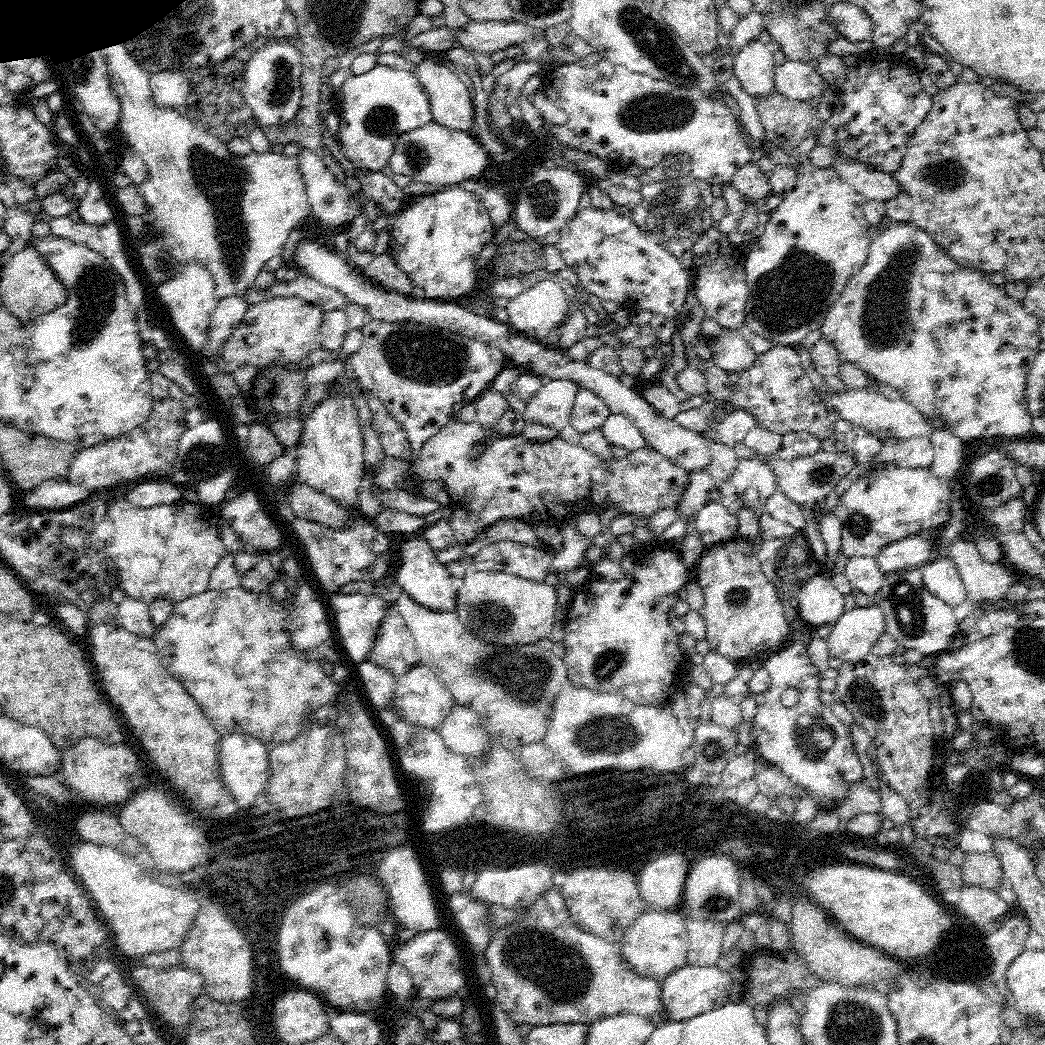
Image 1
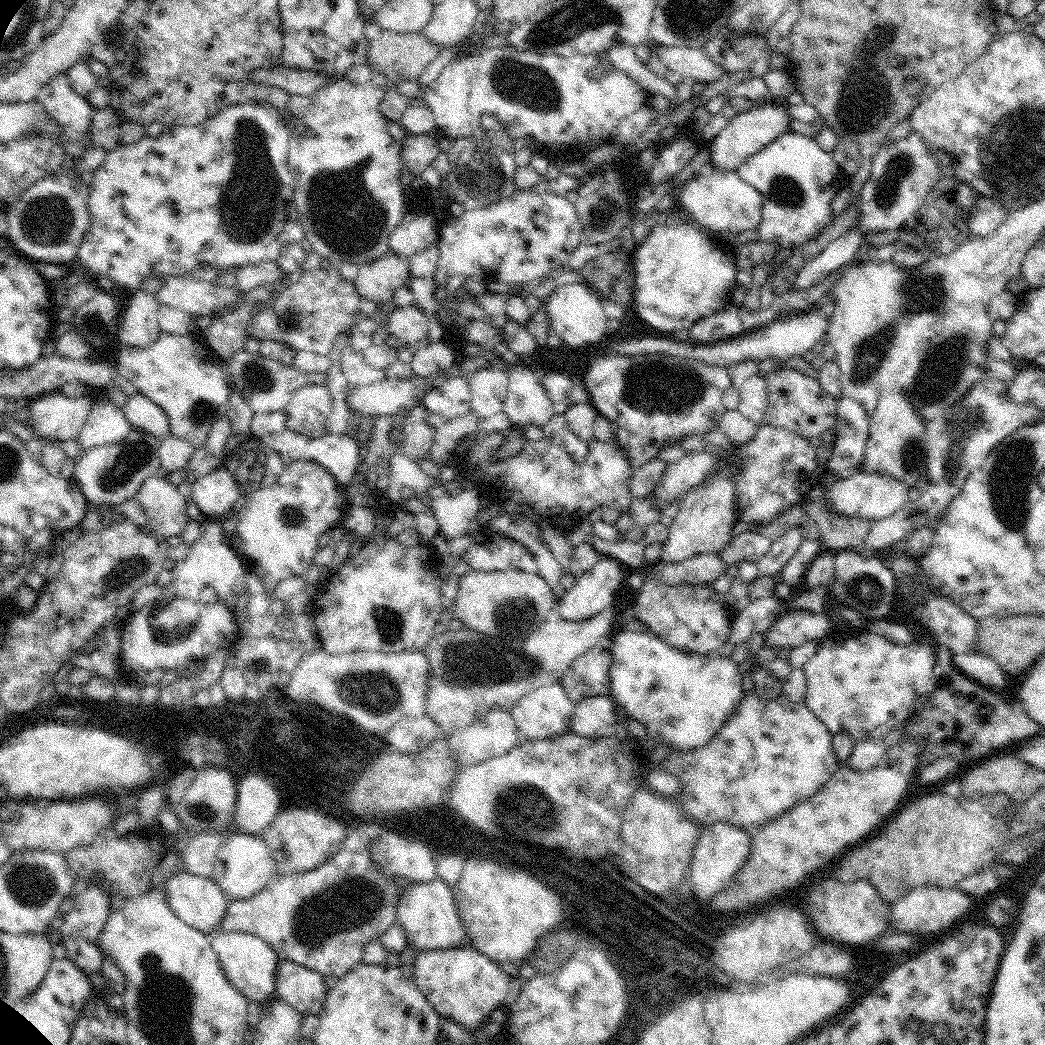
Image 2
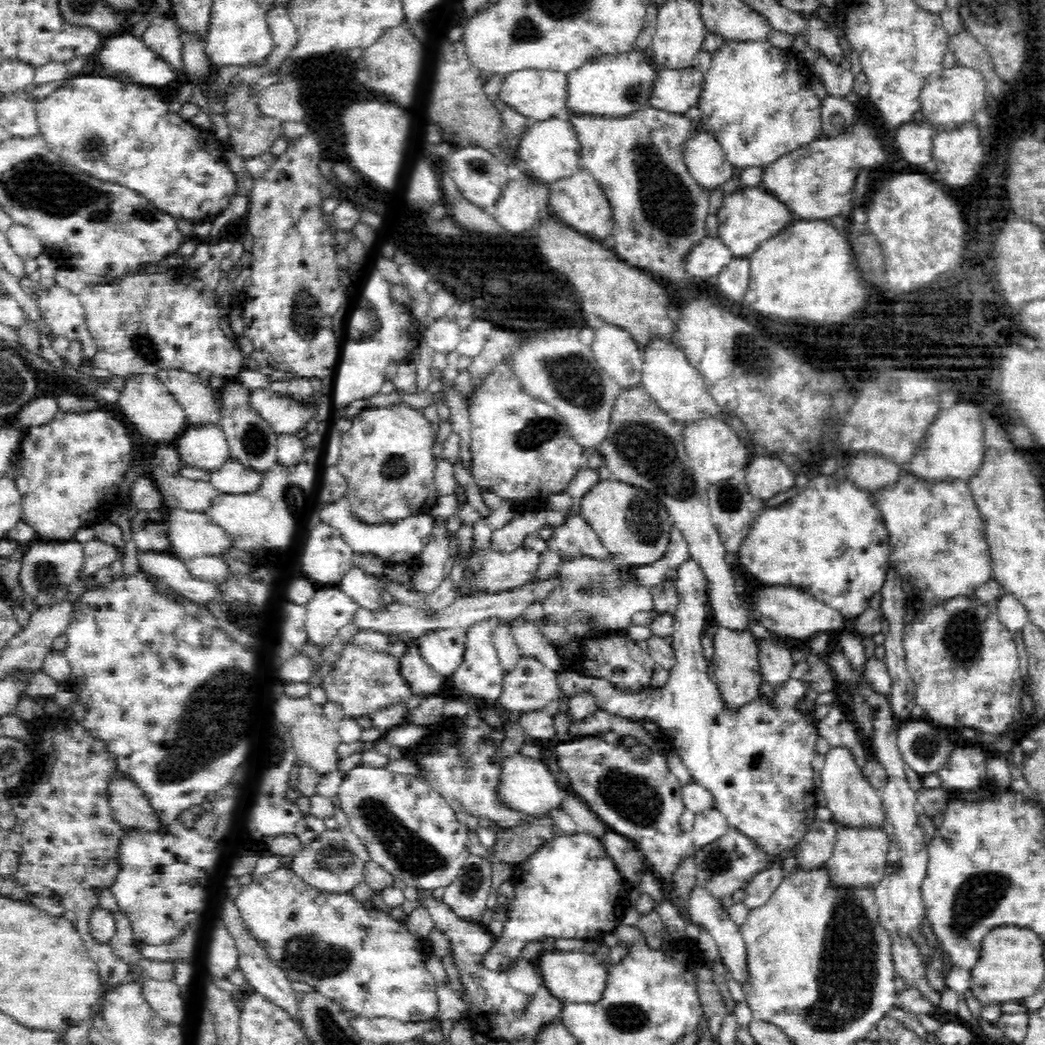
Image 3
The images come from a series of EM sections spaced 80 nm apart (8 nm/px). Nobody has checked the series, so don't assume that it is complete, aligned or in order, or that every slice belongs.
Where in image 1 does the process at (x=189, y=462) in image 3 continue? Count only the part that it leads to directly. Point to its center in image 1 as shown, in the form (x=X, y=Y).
(x=941, y=578)

